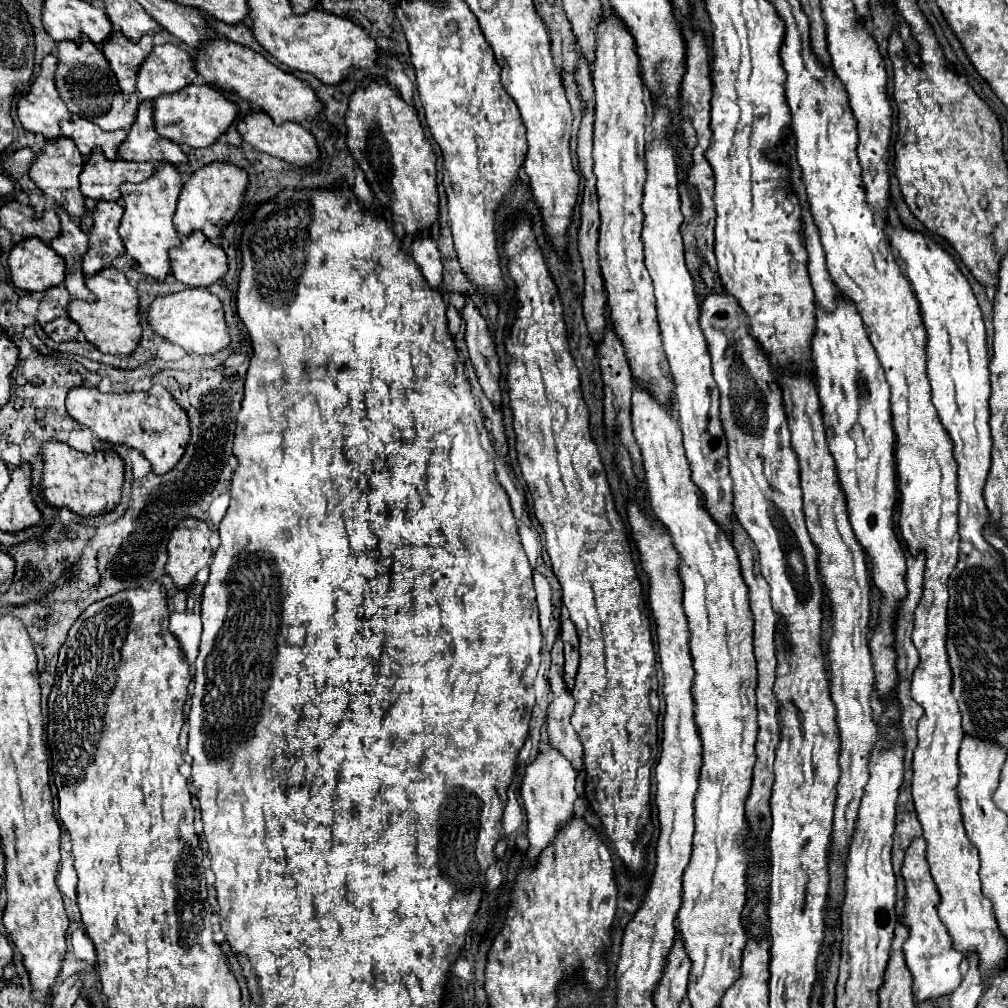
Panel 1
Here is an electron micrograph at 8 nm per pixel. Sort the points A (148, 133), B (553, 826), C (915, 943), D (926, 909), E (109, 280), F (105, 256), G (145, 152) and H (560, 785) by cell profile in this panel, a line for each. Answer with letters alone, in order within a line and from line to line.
A G
B H
C D
E
F

